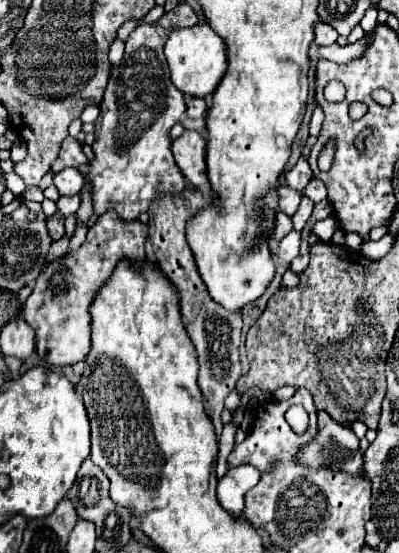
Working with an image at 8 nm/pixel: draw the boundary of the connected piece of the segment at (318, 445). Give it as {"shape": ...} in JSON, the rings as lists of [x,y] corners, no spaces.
{"shape":[[[327,412],[317,414],[317,436],[313,436],[313,442],[303,444],[297,450],[295,464],[305,464],[305,468],[337,468],[351,476],[365,478],[365,460],[363,452],[359,450],[359,438],[349,426],[335,422]]]}

